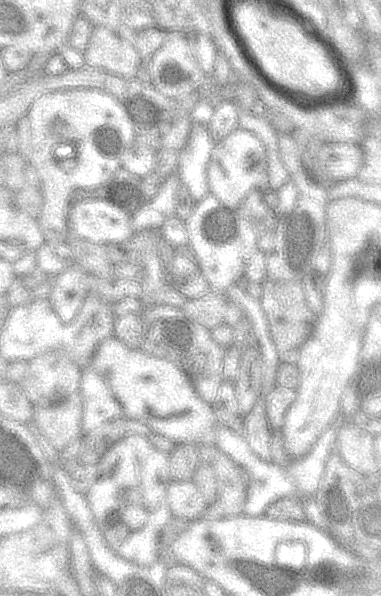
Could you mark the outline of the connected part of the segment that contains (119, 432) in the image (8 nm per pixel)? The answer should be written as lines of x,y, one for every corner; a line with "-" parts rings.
122,417
107,421
91,432
82,433
76,460
81,465
97,465
113,444
130,435
143,437
167,456
178,446
177,443
154,432
144,423

